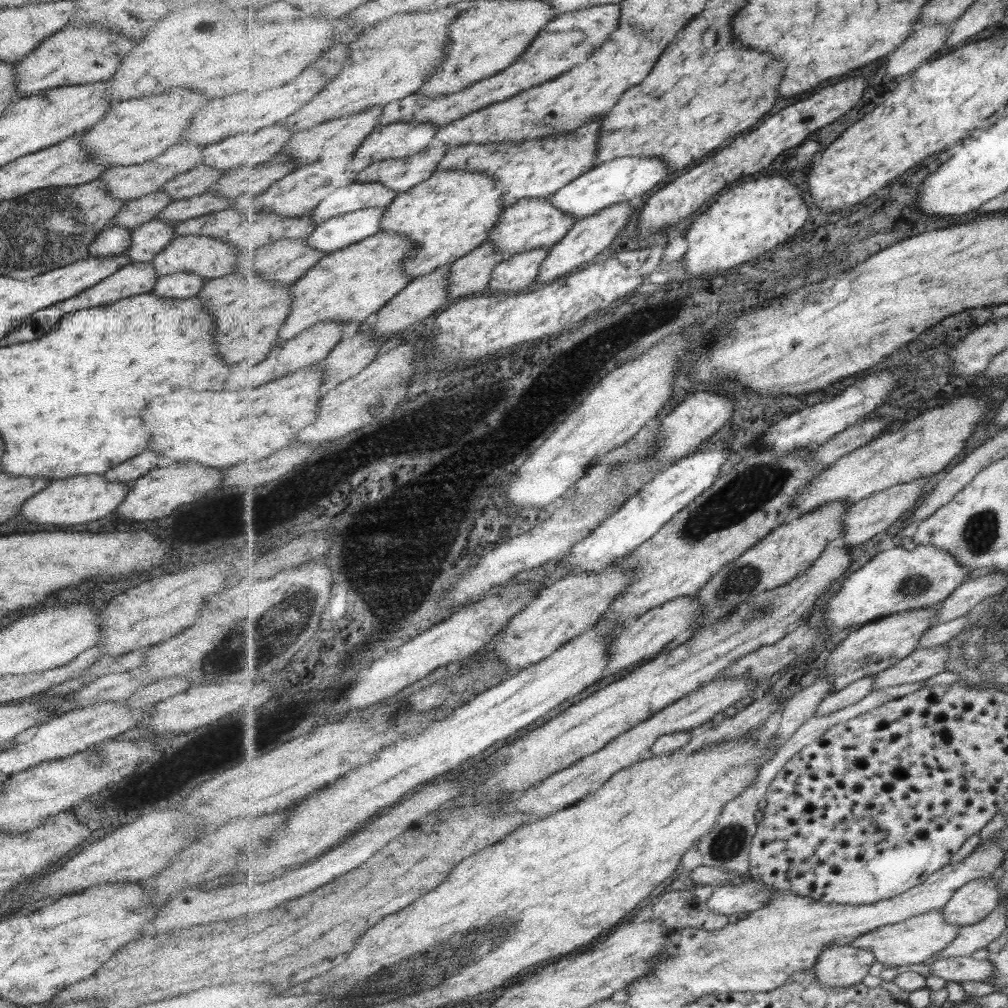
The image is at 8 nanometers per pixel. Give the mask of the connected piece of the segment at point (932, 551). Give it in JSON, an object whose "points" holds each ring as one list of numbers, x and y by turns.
{"points":[[899,546,885,550,856,569,839,592,827,600,823,630,857,629,893,614,937,607,965,583,965,578,967,568,963,568,949,551,937,546,917,546,912,550]]}

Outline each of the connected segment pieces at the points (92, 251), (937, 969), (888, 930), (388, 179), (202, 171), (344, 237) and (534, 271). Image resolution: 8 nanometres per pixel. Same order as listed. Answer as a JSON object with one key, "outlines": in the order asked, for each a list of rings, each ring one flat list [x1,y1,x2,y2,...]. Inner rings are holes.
{"outlines":[[[106,226,88,245,89,257,110,257,125,254,131,240,131,229]],[[964,956,937,958,929,967,931,976,938,976,945,981,990,984,994,976,994,966,990,958,981,960]],[[930,910,899,924,882,926,870,933,862,934,851,945,872,950,877,962,885,968,895,965,921,964,929,960,933,954,947,948,959,936,959,933,960,926,950,923,942,910]],[[452,146,435,147,423,150,419,154,402,159,387,159,372,162,363,172,358,174,357,183,382,182,392,191,398,193,413,189,431,178,439,163,451,152]],[[199,164,164,182,159,191,167,193,172,201,194,197,208,192,223,173,222,170]],[[388,207,362,208,355,212,328,218,316,226,316,231,307,242,324,254,354,245,380,231]],[[535,249,505,258,495,267,487,291,507,294,533,288,549,251]]]}

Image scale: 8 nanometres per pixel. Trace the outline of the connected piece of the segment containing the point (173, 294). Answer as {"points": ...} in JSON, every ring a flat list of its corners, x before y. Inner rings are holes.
{"points":[[172,272,158,277,151,293,165,298,189,298,197,296,205,280,193,273]]}

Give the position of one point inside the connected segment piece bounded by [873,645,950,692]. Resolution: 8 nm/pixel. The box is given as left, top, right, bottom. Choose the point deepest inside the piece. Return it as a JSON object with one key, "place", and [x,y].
{"place":[923,663]}

